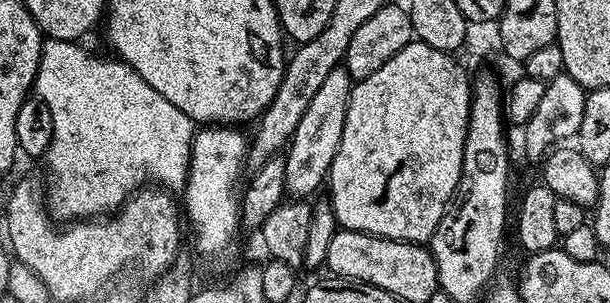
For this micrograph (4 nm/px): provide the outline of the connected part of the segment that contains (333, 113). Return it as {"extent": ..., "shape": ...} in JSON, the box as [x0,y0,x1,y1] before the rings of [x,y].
{"extent":[284,67,354,199],"shape":[[[343,67],[335,68],[311,98],[311,103],[295,127],[295,135],[284,150],[285,192],[293,199],[309,199],[317,188],[326,184],[331,163],[335,163],[335,151],[343,143],[343,127],[347,124],[347,107],[351,103],[354,87],[353,76]]]}

